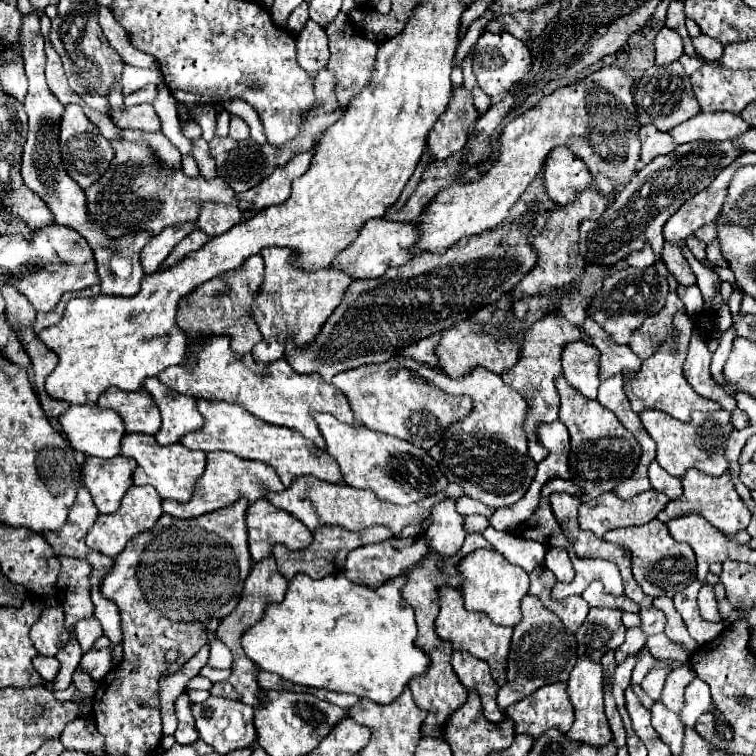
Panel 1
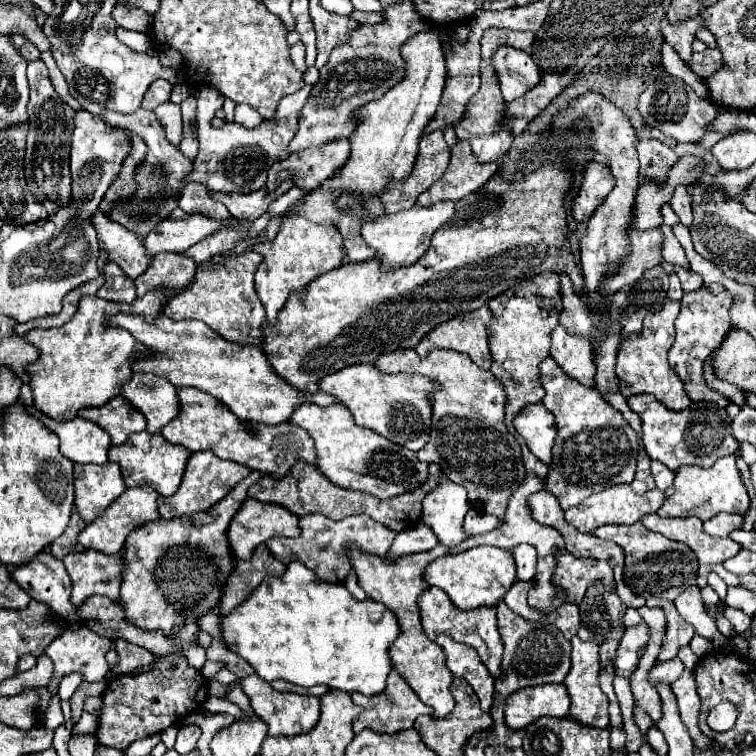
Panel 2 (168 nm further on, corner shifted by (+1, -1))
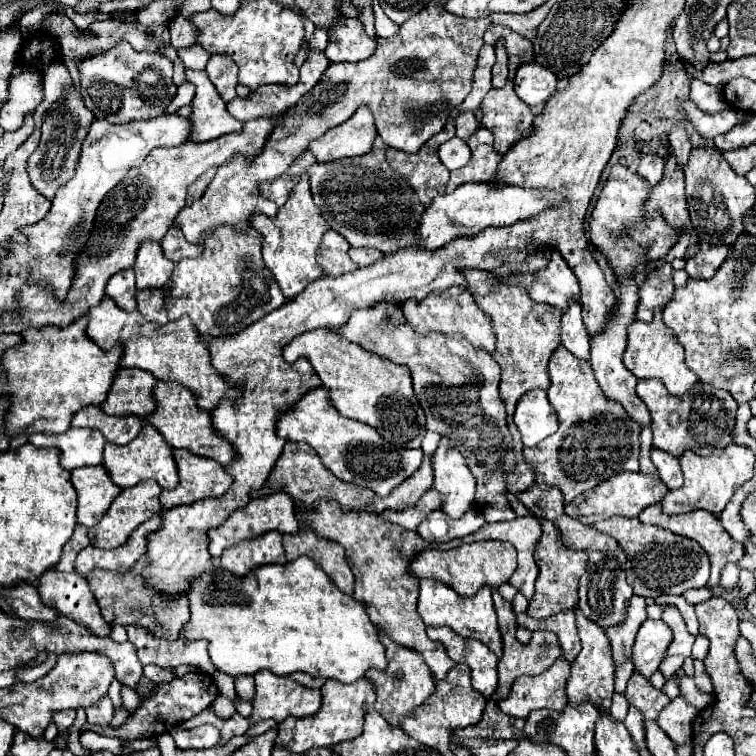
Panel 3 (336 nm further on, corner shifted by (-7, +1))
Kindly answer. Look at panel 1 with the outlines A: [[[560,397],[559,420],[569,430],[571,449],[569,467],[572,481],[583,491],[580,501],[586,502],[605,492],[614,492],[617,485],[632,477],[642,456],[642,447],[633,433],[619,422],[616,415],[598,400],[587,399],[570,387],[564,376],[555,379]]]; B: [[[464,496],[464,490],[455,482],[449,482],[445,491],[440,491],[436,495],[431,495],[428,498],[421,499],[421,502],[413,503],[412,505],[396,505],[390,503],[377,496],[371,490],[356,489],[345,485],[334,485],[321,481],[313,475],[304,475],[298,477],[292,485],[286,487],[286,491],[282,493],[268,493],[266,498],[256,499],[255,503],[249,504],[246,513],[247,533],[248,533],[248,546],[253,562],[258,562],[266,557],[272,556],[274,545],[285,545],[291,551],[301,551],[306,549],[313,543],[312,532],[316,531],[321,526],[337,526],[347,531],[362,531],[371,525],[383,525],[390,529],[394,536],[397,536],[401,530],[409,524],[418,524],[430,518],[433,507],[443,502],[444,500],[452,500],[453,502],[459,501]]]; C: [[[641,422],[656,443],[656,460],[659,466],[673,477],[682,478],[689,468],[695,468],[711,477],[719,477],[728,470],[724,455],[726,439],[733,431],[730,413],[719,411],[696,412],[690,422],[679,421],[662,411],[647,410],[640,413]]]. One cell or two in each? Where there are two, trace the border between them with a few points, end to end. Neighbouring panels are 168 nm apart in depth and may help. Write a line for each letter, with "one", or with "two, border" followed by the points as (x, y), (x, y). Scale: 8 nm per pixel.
A: one
B: two, border (266, 497), (278, 508), (293, 514), (311, 532)
C: one

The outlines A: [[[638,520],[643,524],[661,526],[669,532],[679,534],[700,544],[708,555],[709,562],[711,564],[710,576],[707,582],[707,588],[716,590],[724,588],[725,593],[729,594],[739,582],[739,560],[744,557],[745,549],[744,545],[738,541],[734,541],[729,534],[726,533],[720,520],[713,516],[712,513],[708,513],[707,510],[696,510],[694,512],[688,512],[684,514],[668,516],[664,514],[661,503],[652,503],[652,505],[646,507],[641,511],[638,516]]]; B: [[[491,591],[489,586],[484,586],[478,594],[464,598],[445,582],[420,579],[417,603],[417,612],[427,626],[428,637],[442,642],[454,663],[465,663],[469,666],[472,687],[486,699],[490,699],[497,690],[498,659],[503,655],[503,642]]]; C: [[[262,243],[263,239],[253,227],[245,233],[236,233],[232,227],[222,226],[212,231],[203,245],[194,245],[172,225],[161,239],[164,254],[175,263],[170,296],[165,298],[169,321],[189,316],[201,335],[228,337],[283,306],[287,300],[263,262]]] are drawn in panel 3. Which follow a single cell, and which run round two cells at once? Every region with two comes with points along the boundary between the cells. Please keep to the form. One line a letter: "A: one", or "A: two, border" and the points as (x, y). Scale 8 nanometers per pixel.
A: two, border (738, 563), (729, 562), (723, 567), (719, 573), (719, 587)
B: two, border (427, 627), (449, 626), (464, 637), (478, 639), (499, 658)
C: two, border (203, 245), (202, 253), (199, 256), (185, 257), (175, 263)

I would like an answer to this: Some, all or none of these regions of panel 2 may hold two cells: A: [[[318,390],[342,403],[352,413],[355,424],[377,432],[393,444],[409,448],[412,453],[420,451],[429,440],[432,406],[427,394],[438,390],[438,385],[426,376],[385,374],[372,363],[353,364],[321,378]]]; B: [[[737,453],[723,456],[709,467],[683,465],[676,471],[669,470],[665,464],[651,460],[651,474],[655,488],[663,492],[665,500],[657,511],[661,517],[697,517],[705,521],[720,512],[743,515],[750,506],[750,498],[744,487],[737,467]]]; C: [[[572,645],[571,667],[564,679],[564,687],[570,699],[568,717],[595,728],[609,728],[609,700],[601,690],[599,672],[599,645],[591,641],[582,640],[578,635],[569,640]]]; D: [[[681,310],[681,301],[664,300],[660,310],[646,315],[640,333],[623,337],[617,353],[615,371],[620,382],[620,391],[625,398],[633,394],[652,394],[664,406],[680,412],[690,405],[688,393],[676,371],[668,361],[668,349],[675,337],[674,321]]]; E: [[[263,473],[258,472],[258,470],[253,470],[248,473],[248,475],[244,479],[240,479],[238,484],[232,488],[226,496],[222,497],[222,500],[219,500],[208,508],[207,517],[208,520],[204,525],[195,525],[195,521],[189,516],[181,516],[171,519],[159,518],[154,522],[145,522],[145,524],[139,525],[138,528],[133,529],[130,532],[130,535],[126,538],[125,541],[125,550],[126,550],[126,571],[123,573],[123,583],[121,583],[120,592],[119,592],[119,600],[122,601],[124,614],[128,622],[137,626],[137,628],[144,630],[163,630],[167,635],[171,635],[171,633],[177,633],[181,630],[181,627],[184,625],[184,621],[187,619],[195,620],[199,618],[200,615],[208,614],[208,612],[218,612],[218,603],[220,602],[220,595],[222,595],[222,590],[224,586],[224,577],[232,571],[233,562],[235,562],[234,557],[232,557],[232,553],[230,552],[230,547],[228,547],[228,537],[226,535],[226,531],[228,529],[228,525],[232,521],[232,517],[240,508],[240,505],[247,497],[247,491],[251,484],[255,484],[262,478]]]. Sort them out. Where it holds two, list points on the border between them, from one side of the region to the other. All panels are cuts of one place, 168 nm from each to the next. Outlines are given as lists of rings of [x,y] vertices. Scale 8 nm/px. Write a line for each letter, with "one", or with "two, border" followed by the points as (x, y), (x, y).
A: one
B: two, border (675, 471), (673, 480), (674, 490), (665, 497)
C: one
D: one
E: one

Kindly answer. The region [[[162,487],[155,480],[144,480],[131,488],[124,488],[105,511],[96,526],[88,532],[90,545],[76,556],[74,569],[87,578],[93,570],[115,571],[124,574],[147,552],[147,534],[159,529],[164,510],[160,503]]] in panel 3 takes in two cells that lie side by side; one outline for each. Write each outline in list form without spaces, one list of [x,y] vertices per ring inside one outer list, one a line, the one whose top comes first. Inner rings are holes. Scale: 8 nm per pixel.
[[[144,480],[136,484],[136,486],[122,489],[122,492],[114,499],[108,511],[105,511],[100,522],[89,529],[90,545],[109,550],[127,543],[129,535],[132,535],[132,531],[136,530],[137,526],[164,510],[160,503],[162,490],[162,487],[155,480]]]
[[[163,513],[153,515],[153,518],[137,526],[129,535],[127,543],[109,550],[86,546],[76,556],[74,569],[77,574],[87,578],[93,570],[115,571],[124,574],[132,570],[136,562],[147,552],[147,534],[159,529]]]

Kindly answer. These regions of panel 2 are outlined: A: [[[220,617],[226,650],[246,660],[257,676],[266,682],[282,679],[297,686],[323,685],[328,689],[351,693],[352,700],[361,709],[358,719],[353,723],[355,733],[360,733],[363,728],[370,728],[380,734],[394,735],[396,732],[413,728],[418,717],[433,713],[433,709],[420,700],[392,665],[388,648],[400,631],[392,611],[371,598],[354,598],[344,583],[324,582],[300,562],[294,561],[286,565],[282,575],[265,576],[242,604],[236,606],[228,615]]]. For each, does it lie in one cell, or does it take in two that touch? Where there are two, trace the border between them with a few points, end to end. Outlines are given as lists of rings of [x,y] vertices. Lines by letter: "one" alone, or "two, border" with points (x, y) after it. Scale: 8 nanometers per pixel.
A: two, border (393, 667), (387, 674), (384, 687), (374, 695), (366, 695), (360, 691), (351, 693)

